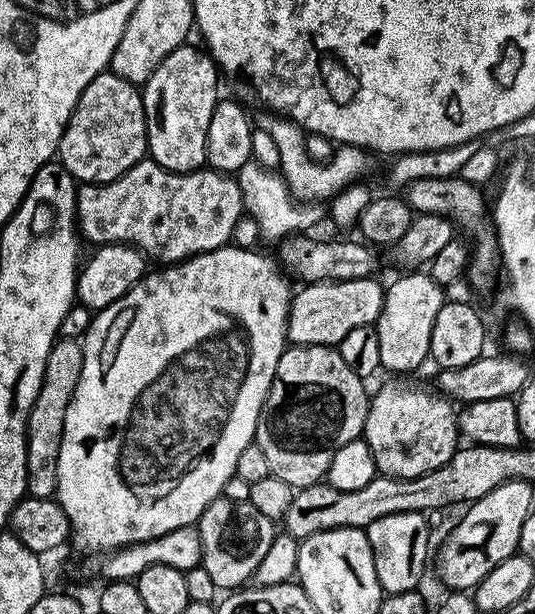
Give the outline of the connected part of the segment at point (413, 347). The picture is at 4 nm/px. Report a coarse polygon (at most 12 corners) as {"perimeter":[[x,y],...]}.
{"perimeter":[[408,271],[384,291],[380,369],[408,375],[430,357],[445,286]]}

